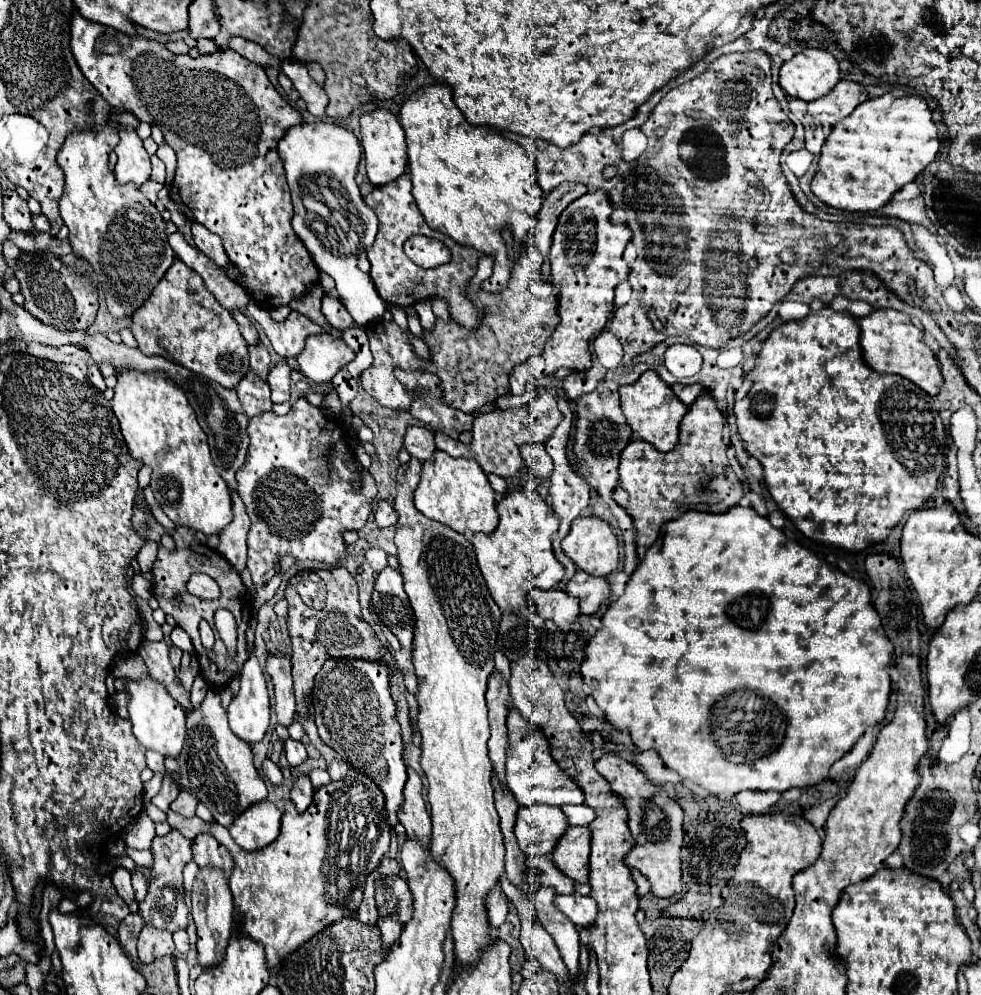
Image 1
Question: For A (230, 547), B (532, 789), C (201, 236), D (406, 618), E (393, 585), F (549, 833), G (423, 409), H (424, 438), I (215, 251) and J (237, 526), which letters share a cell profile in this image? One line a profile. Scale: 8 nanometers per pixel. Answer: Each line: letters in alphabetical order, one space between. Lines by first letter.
A J
B
C I
D E
F
G
H

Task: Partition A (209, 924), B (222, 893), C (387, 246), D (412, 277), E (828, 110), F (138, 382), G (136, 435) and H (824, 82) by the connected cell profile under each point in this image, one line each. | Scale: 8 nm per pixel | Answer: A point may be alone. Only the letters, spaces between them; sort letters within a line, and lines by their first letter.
A B
C D
E
F G
H

